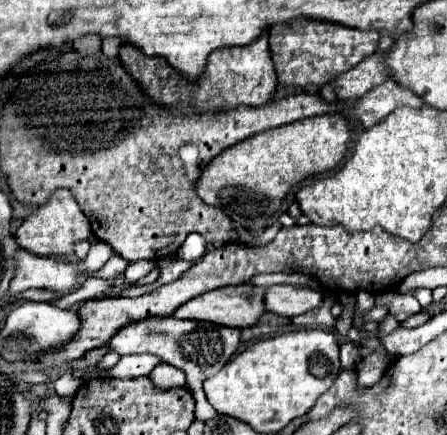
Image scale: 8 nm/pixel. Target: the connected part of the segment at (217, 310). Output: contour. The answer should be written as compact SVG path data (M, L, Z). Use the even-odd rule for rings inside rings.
M253 284L217 288L217 290L205 292L197 298L189 300L187 304L179 306L173 316L177 316L179 320L205 320L205 322L213 322L213 324L219 324L219 326L247 328L247 326L253 326L259 320L259 316L265 312L263 292L265 292L265 288L259 288L259 286L253 286Z

